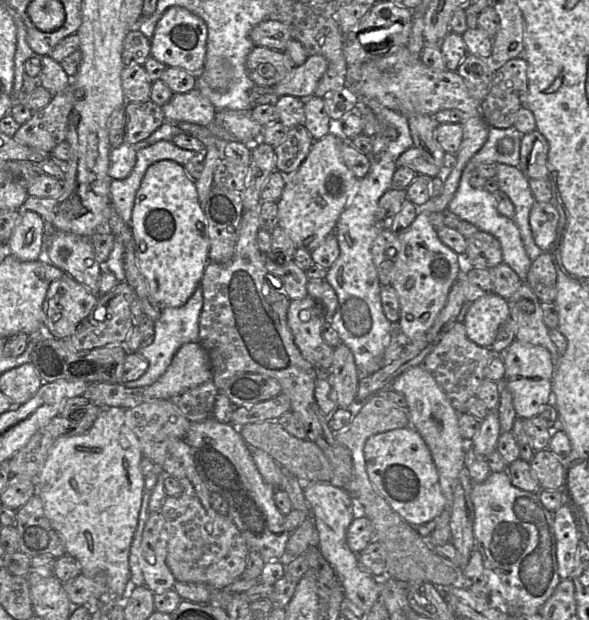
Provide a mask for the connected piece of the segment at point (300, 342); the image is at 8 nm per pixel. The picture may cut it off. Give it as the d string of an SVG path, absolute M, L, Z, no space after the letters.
M312 297L289 302L287 324L302 356L318 371L327 371L332 365L334 348L321 336L326 322L323 308Z

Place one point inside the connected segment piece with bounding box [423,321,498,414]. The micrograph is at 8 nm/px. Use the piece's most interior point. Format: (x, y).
(457, 363)

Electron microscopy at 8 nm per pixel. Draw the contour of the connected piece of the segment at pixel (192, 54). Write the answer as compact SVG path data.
M179 6L170 7L160 18L151 39L151 55L166 66L199 75L206 58L207 26L203 19Z

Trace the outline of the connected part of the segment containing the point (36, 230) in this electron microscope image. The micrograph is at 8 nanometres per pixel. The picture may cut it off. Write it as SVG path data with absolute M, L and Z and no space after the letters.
M21 209L21 218L7 244L8 254L21 261L40 258L45 221L38 213Z

